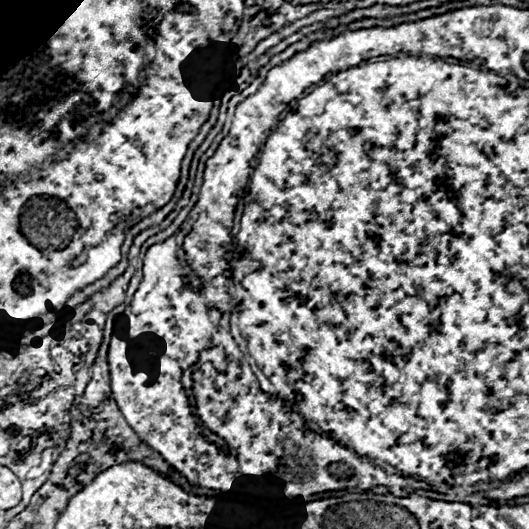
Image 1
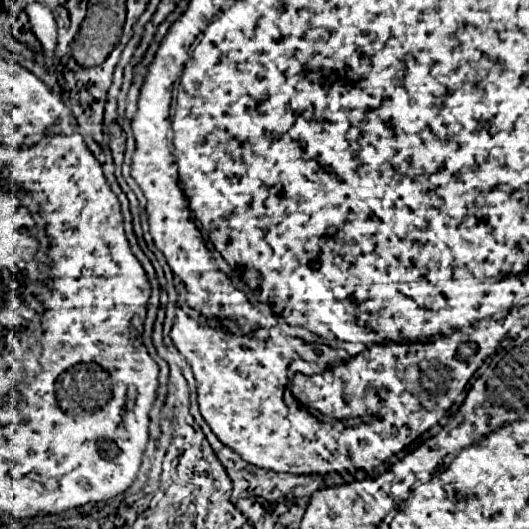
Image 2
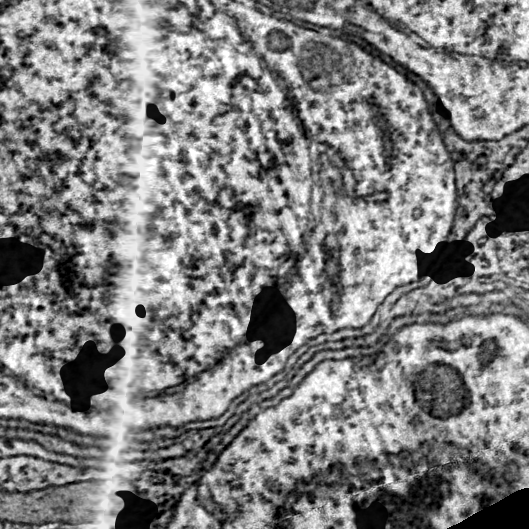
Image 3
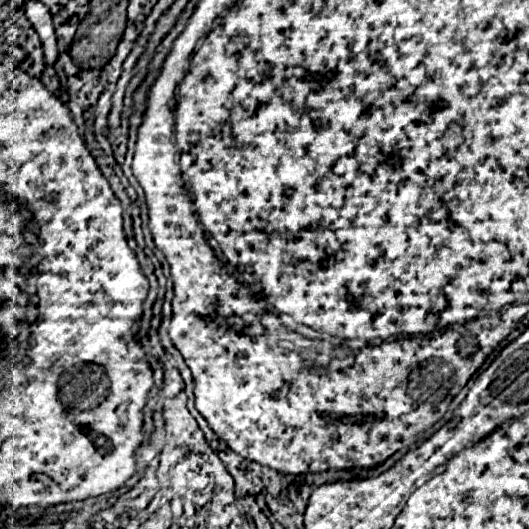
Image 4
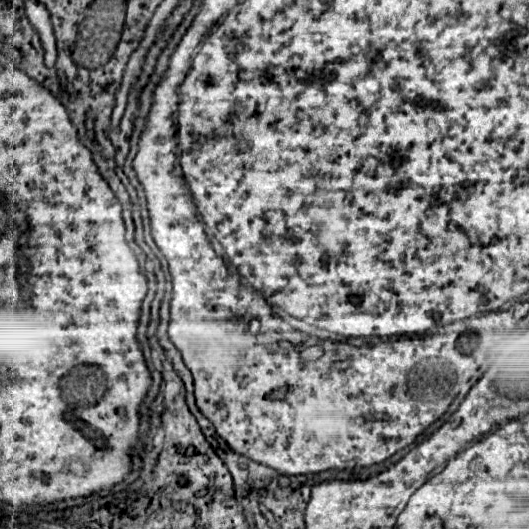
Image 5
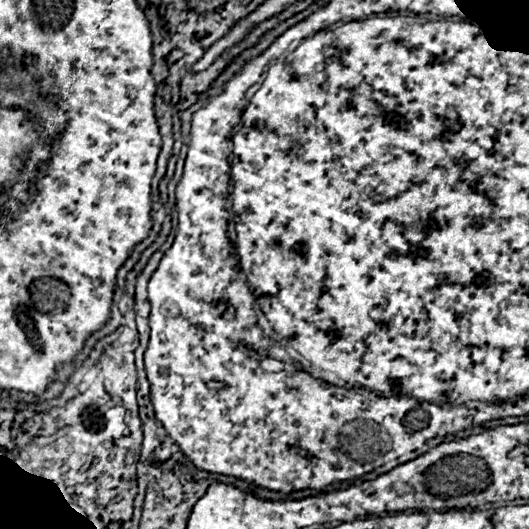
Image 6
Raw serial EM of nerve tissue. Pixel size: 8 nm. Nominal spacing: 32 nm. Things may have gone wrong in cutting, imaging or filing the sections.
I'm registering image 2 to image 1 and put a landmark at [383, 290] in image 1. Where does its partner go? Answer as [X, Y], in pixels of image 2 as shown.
[365, 197]

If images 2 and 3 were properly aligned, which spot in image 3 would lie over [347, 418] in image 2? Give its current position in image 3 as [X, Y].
[383, 131]

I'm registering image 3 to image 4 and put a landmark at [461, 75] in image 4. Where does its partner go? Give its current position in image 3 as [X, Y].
[21, 146]

